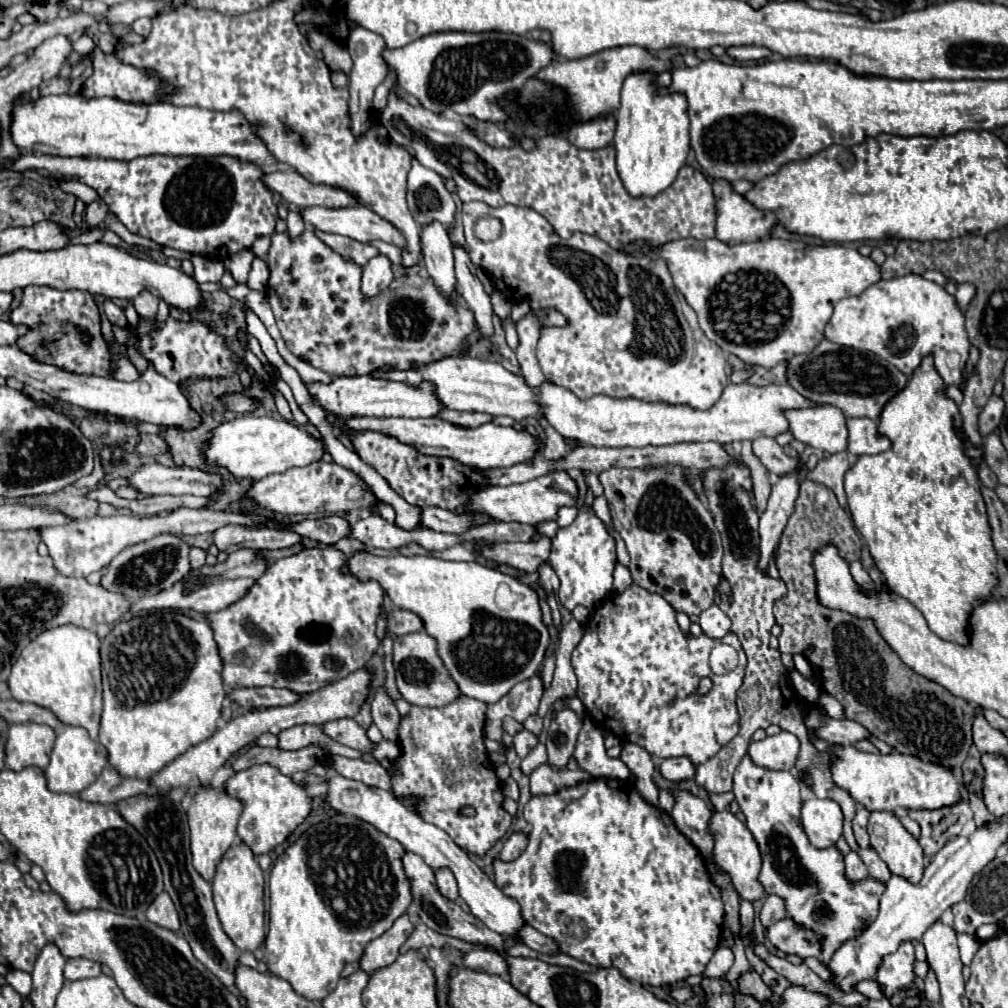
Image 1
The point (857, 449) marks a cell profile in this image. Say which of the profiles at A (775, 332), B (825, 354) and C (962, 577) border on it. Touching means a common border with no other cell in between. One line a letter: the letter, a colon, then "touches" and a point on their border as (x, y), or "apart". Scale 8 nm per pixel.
A: apart
B: touches (862, 417)
C: touches (880, 451)

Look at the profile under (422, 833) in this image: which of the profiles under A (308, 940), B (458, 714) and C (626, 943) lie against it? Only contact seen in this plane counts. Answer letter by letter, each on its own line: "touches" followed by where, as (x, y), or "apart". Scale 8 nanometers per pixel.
A: touches (373, 826)
B: touches (445, 833)
C: touches (511, 897)

